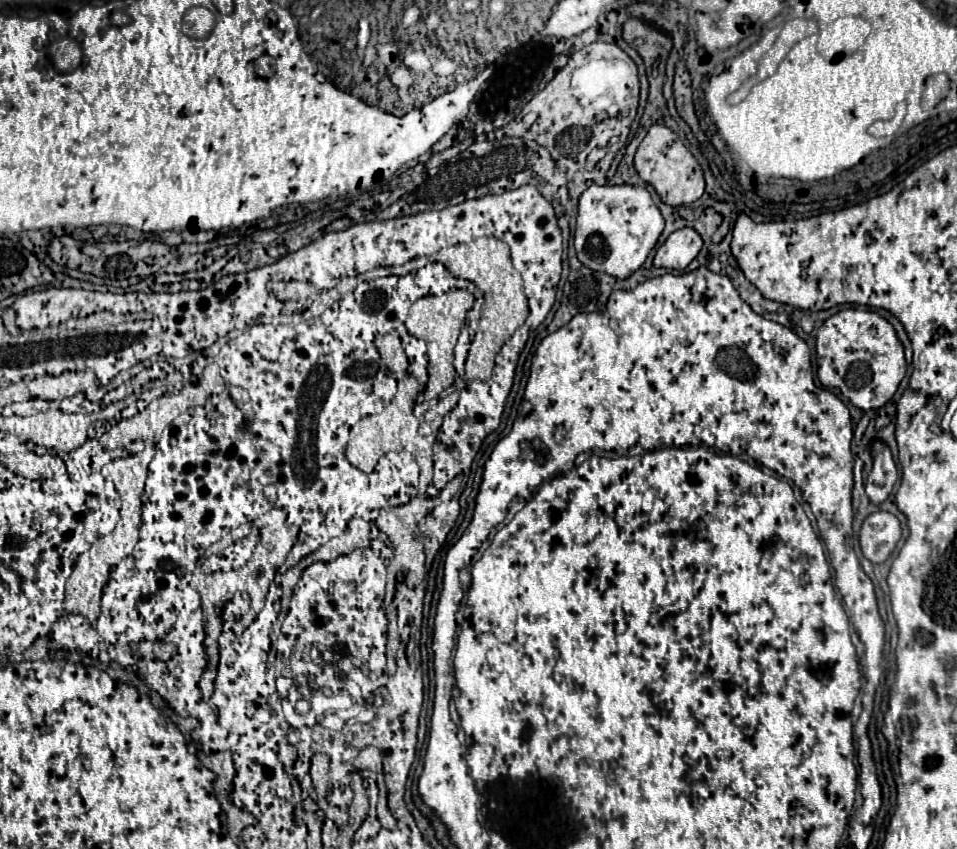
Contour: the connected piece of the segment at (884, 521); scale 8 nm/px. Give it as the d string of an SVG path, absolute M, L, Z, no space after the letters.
M875 512L867 516L859 532L859 544L863 556L873 564L879 564L889 558L901 538L899 520L889 512Z

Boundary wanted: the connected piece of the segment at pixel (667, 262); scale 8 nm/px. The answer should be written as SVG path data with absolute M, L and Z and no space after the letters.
M681 228L673 232L659 248L653 258L655 268L667 268L667 270L685 270L693 258L699 254L703 246L701 236L693 228Z

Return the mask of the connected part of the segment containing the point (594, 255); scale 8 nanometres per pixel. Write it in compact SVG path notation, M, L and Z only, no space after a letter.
M589 186L579 198L579 216L575 228L577 258L595 272L607 272L615 278L629 278L641 268L655 248L665 220L651 194L643 186Z

